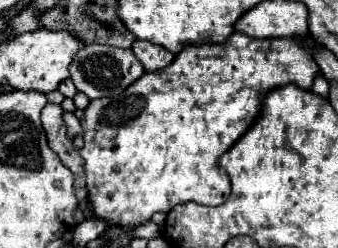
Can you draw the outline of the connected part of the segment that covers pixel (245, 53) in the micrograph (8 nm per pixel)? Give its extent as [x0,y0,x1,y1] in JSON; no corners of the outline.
[79,33,319,225]

